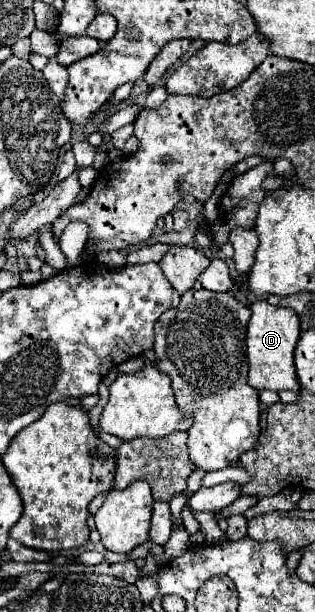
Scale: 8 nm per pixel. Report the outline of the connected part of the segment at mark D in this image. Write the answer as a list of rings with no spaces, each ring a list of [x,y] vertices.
[[[255,301],[251,305],[251,319],[247,325],[247,359],[249,359],[249,379],[247,383],[255,389],[271,391],[297,391],[299,379],[293,365],[293,349],[299,339],[299,319],[297,313],[285,307],[273,307],[267,301]]]

